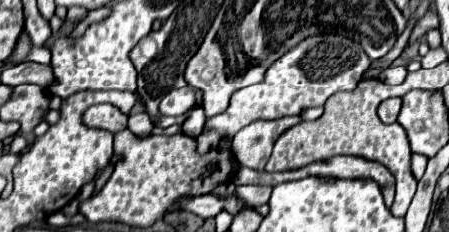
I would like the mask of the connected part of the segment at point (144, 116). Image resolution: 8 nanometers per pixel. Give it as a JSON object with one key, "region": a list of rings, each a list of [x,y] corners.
{"region":[[[141,112],[141,114],[131,114],[131,116],[129,116],[129,126],[127,126],[127,128],[129,128],[131,132],[135,132],[137,136],[147,138],[147,136],[153,132],[155,124],[151,122],[151,118],[149,118],[147,112]]]}

